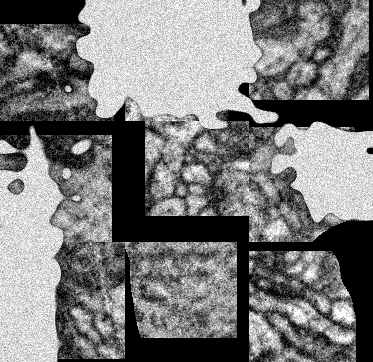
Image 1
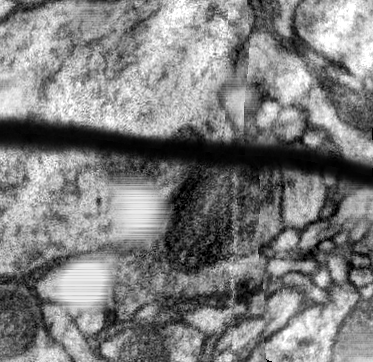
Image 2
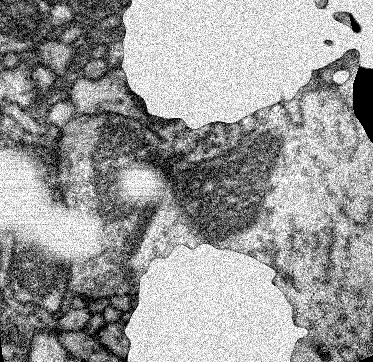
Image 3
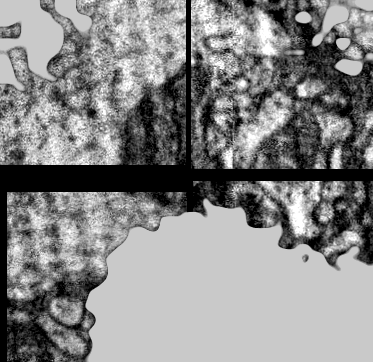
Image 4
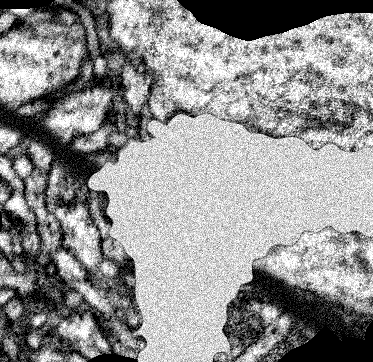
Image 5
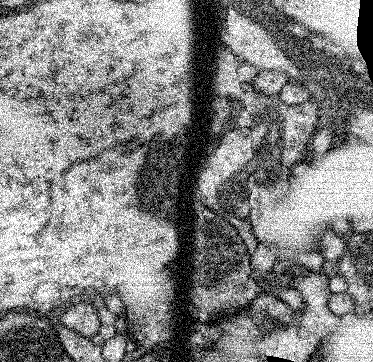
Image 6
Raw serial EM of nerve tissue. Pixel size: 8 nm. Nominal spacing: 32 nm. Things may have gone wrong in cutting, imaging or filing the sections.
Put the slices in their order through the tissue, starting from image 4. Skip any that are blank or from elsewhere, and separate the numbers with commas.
4, 3, 6, 2, 1, 5

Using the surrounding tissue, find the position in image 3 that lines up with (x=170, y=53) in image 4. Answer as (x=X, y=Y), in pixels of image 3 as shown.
(x=296, y=160)

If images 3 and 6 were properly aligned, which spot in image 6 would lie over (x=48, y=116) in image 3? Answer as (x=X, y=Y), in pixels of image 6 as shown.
(x=267, y=266)

